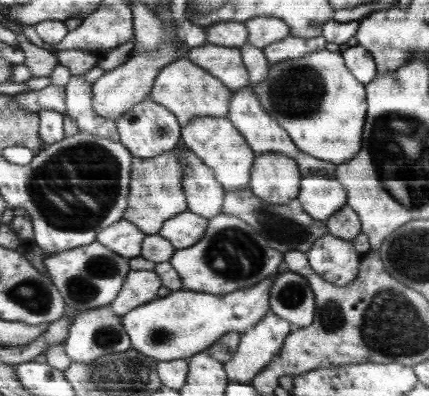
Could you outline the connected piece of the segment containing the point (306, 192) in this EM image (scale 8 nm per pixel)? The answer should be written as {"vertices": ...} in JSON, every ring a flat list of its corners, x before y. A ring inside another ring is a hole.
{"vertices":[[306,176,298,200,304,210,318,221,326,222,336,211,347,206,347,190,339,179,326,176]]}

